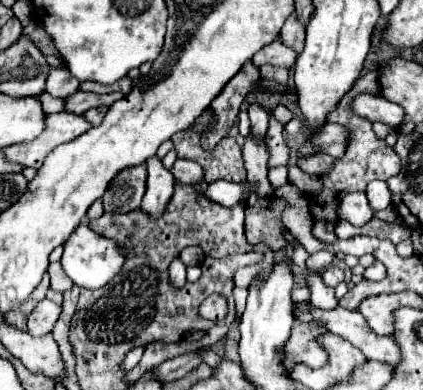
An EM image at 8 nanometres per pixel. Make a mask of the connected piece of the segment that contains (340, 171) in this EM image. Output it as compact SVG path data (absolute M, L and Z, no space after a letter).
M368 72L366 76L362 76L354 88L350 90L350 94L342 96L338 108L330 114L330 124L342 124L344 128L350 128L350 144L346 146L346 152L342 158L338 158L334 162L334 168L330 172L326 172L326 176L322 176L322 188L314 194L308 194L308 204L310 204L310 214L312 214L312 234L318 238L318 240L324 240L324 242L334 242L336 240L336 234L334 234L334 228L336 228L336 222L338 222L338 204L342 200L342 196L346 196L348 192L358 192L358 190L366 190L368 182L372 180L388 180L390 176L398 174L400 172L400 160L398 160L398 154L394 152L394 148L390 148L384 140L376 138L376 134L372 132L372 124L364 118L358 118L350 112L350 102L352 98L358 94L358 92L372 92L372 94L378 94L378 72Z

